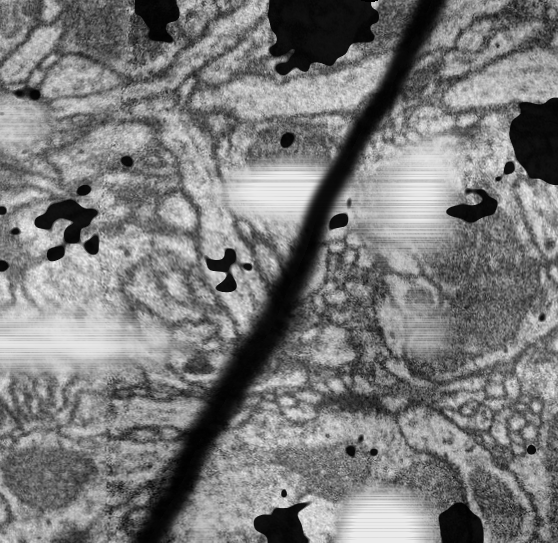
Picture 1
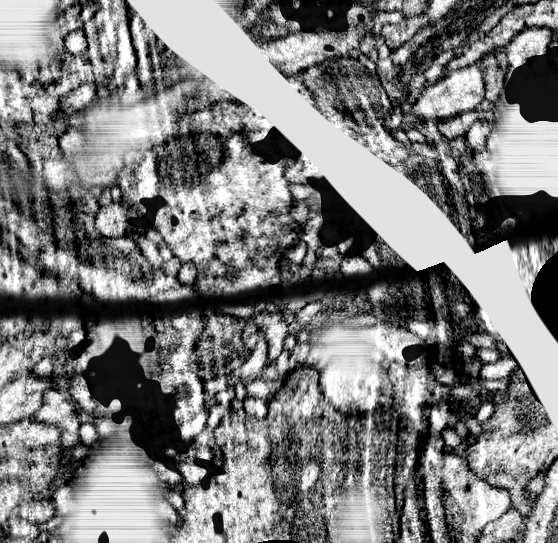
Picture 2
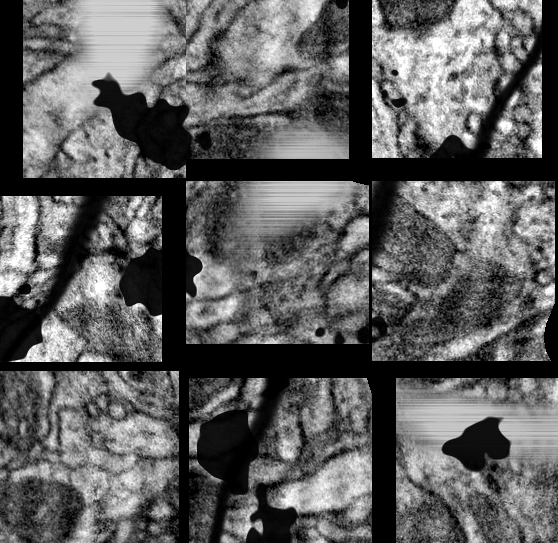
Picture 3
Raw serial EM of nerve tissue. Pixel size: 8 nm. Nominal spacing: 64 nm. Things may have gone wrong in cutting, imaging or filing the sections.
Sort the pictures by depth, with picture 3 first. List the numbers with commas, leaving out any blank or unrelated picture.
3, 1, 2

